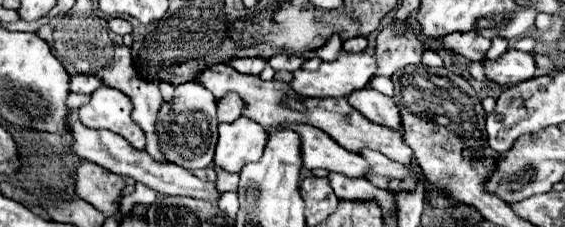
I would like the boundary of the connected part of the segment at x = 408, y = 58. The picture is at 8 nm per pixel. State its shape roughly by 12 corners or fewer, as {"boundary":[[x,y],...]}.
{"boundary":[[411,21],[377,35],[377,75],[419,63],[425,51]]}

